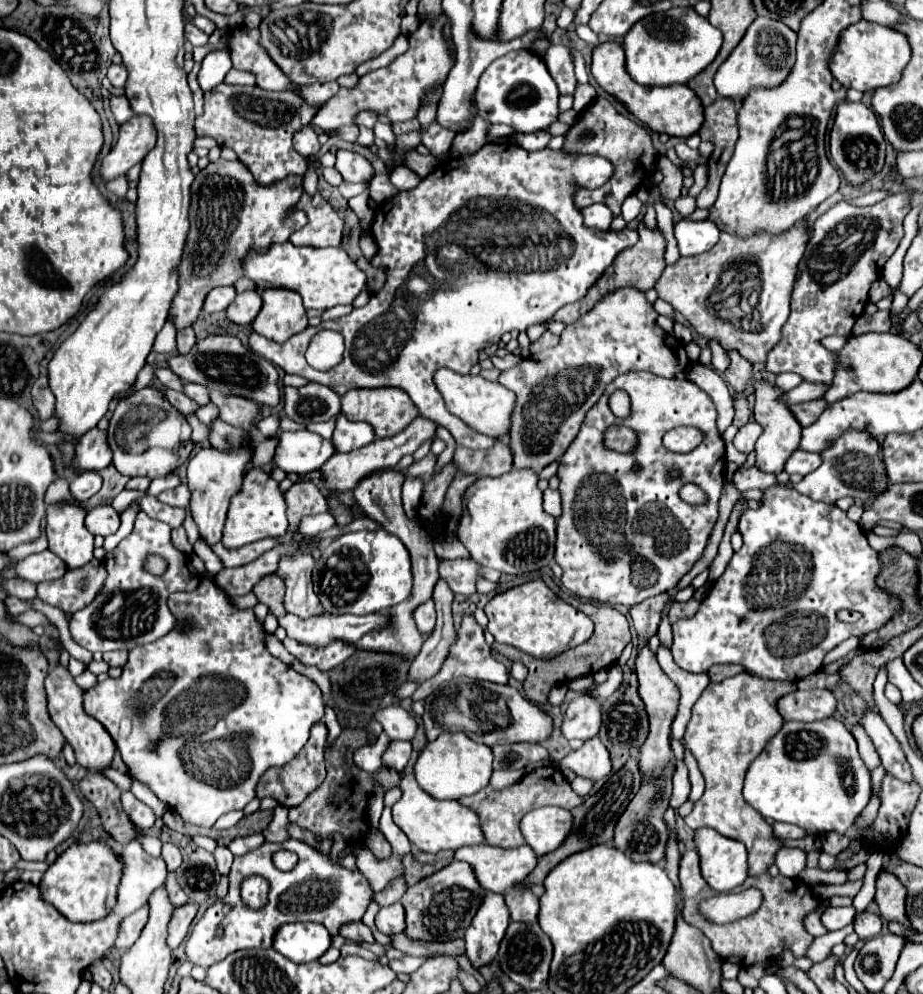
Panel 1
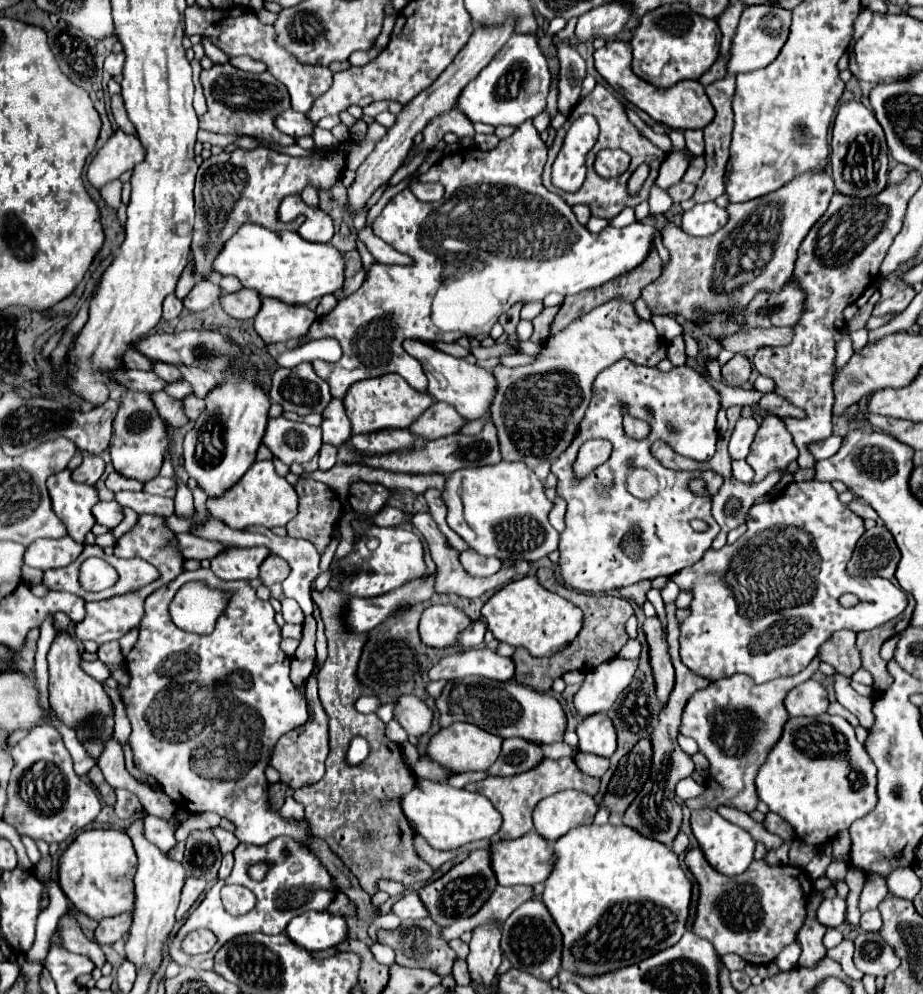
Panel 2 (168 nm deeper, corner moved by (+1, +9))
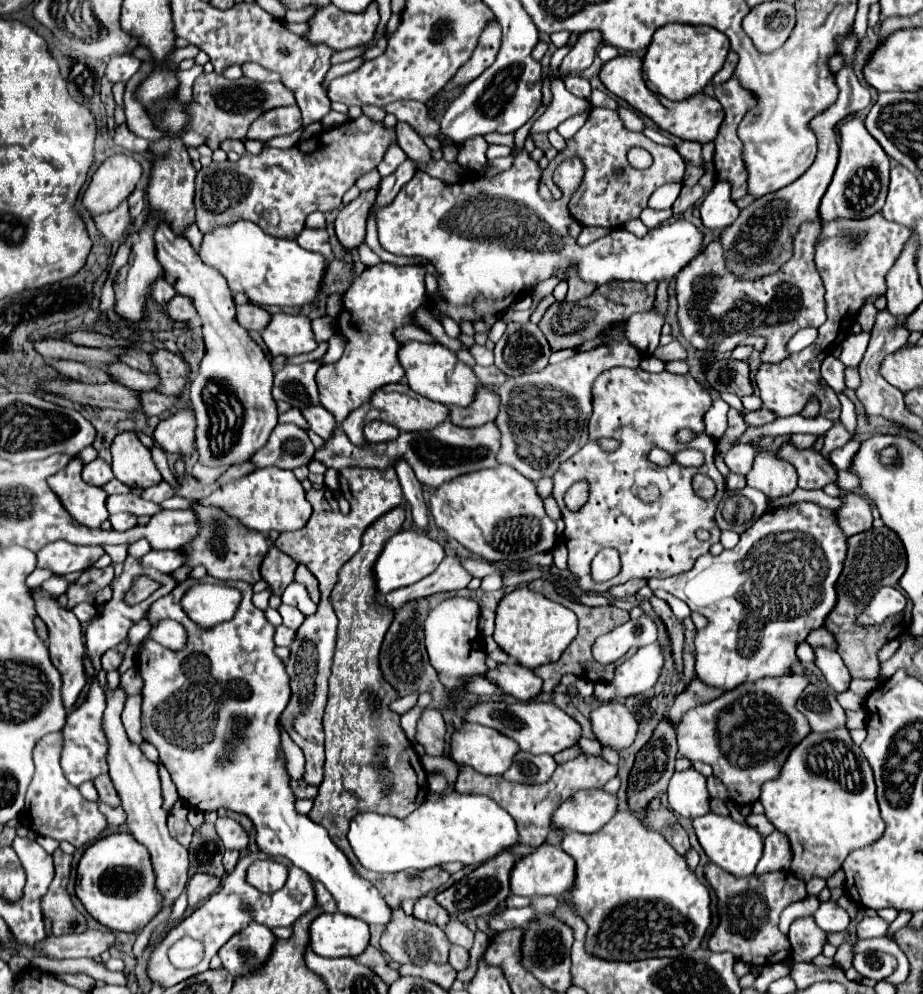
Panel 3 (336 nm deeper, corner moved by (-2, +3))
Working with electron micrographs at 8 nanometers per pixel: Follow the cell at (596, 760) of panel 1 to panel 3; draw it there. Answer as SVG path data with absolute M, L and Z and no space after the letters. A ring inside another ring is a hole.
M611 700L605 704L599 704L591 712L593 732L601 744L613 746L617 750L627 748L637 734L637 718L631 714L623 700Z

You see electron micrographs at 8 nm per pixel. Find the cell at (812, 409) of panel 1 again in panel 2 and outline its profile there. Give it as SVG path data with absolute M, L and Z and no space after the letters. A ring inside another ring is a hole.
M770 392L762 398L762 402L758 404L760 410L766 410L766 412L772 412L776 416L792 416L792 418L806 418L804 410L800 410L798 406L794 406L792 402L788 402L786 398L782 398L780 394L776 392Z

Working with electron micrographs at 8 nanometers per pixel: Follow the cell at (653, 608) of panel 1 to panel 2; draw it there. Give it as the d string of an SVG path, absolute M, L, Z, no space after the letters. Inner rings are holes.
M644 580L644 582L638 582L638 584L632 584L632 586L626 586L626 588L622 588L620 590L620 594L626 598L626 600L630 600L630 602L636 602L640 608L644 606L644 602L648 600L646 598L646 592L652 588L652 584L648 582L648 580Z

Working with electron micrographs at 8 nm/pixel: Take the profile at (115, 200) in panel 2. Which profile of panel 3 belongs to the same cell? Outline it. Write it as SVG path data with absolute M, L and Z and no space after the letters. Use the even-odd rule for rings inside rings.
M127 202L119 204L119 208L115 208L115 212L107 212L103 216L95 218L95 226L97 230L109 240L109 242L119 242L125 238L127 228L131 224L131 216L129 216L129 208Z

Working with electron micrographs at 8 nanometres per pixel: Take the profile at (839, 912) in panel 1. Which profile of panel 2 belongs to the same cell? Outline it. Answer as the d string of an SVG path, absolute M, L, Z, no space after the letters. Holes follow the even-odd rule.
M832 898L832 900L824 900L816 912L816 920L820 924L824 924L826 928L836 928L844 922L846 914L846 900L842 898Z

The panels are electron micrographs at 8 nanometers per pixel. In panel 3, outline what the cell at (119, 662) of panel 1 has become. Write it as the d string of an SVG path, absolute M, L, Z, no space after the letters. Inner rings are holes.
M107 650L107 652L103 654L103 658L101 658L101 662L103 662L103 670L109 672L109 670L119 668L121 660L123 660L123 656L121 656L117 650Z

